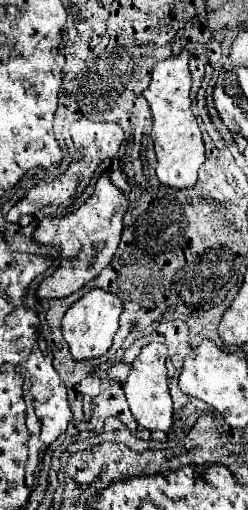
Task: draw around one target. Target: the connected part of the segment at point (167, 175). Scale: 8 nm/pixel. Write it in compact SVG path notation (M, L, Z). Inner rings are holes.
M183 52L177 58L157 62L151 74L151 84L143 92L153 116L151 138L153 138L155 156L157 156L155 172L161 184L171 186L175 190L193 188L197 182L197 170L205 162L201 130L191 112L191 98L189 98L191 72L187 64L189 64L189 54L183 54Z

